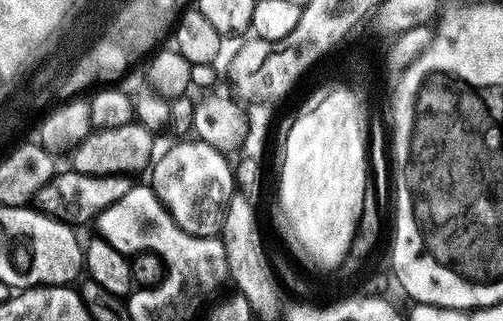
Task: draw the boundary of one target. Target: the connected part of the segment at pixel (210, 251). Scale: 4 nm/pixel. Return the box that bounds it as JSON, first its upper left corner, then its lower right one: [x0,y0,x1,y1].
[93,183,228,296]

